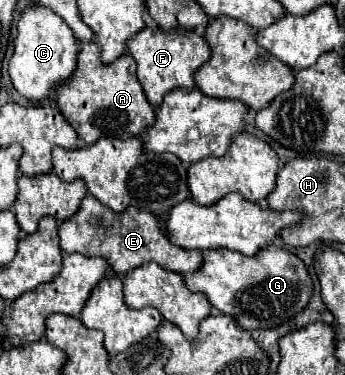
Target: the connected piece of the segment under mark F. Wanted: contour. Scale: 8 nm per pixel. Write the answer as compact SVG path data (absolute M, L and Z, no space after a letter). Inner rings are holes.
M153 24L147 26L147 30L141 30L129 40L129 54L137 60L137 78L141 80L141 86L147 94L147 100L153 106L159 106L167 92L175 88L193 90L195 88L195 72L209 62L211 48L203 34L195 30L173 30L163 32L161 28L153 30Z

